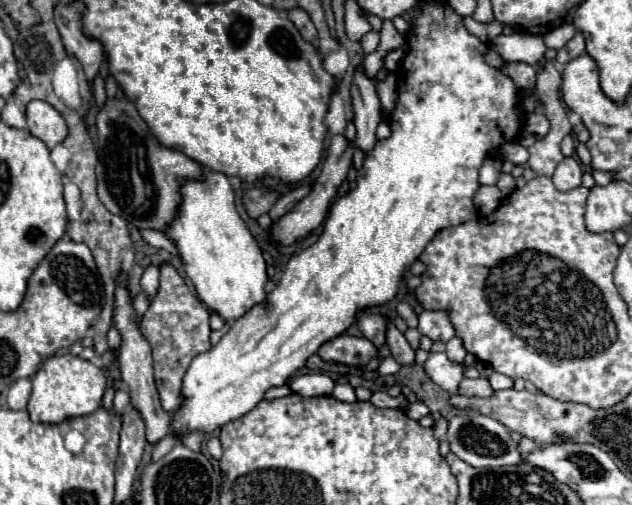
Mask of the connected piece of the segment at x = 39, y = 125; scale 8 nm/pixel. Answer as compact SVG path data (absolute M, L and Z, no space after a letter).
M30 101L26 105L26 121L28 131L44 141L48 149L54 149L68 135L68 127L62 115L44 101Z

